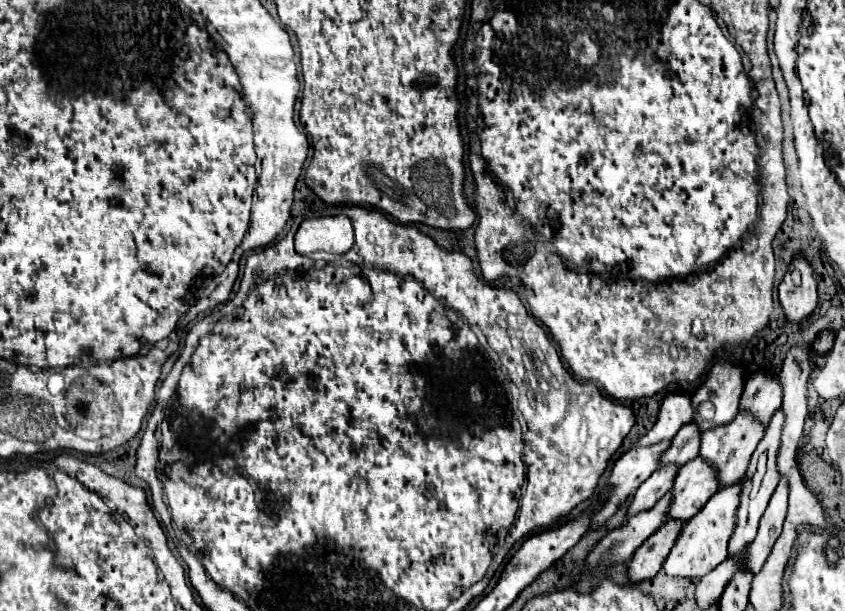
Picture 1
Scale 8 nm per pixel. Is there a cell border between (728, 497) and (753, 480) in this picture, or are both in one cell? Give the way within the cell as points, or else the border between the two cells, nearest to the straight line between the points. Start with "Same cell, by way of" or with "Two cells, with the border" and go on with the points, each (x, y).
Two cells, with the border (729, 556), (728, 543), (730, 537), (732, 536), (732, 533), (734, 532), (736, 513), (738, 510), (738, 505), (740, 504), (740, 482)

